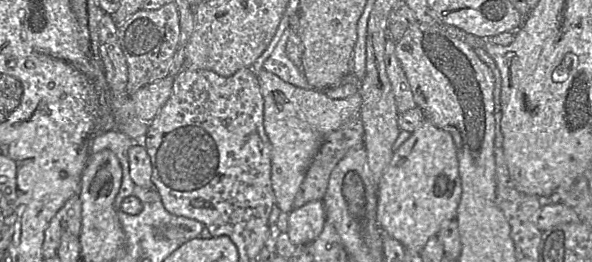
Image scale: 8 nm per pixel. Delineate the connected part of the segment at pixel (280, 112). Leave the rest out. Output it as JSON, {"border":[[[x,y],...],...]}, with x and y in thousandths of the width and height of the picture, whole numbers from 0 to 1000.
{"border":[[[429,252],[427,267],[446,378],[446,492],[458,550],[458,698],[465,786],[476,813],[488,813],[495,805],[498,748],[519,649],[554,515],[606,435],[608,366],[601,359],[569,382],[547,347],[488,321],[441,252]]]}

